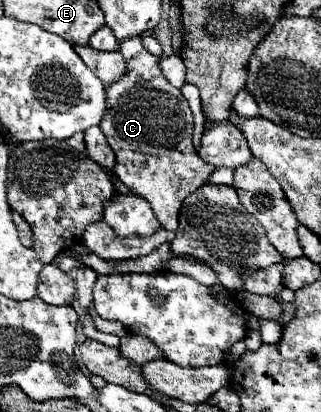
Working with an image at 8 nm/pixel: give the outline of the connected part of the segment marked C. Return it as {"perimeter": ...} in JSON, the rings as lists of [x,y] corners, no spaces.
{"perimeter":[[[126,38],[122,42],[122,54],[128,62],[128,72],[108,86],[108,112],[104,120],[100,122],[102,132],[106,134],[108,144],[112,146],[116,154],[116,176],[128,186],[130,192],[146,198],[158,218],[158,222],[166,230],[178,228],[178,210],[186,196],[190,196],[196,188],[200,188],[208,176],[212,174],[214,166],[206,164],[196,148],[192,146],[192,130],[194,130],[194,116],[184,100],[182,92],[178,88],[172,88],[172,84],[162,76],[158,58],[152,56],[140,42],[140,38]]]}

